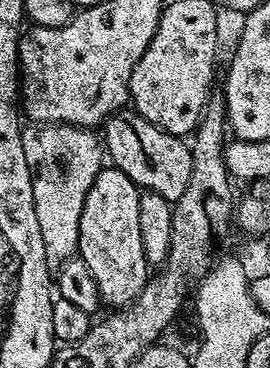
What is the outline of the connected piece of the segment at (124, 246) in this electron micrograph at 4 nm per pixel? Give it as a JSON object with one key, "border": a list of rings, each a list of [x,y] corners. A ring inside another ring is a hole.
{"border":[[[104,167],[94,179],[90,191],[86,191],[86,203],[82,203],[82,219],[78,227],[80,236],[78,256],[86,263],[86,267],[90,267],[90,275],[94,275],[100,300],[105,306],[131,306],[139,297],[150,276],[150,266],[142,247],[142,231],[138,231],[140,194],[141,190],[137,189],[135,183],[121,169]]]}

